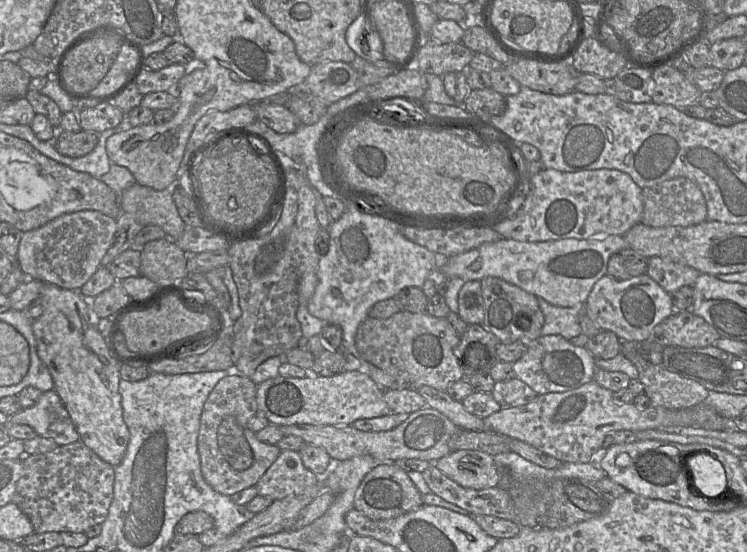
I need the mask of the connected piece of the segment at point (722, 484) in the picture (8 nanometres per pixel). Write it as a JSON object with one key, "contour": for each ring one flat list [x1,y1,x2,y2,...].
{"contour":[[697,453,689,459,689,467,699,491,708,497,723,497,728,490,723,464,706,453]]}

